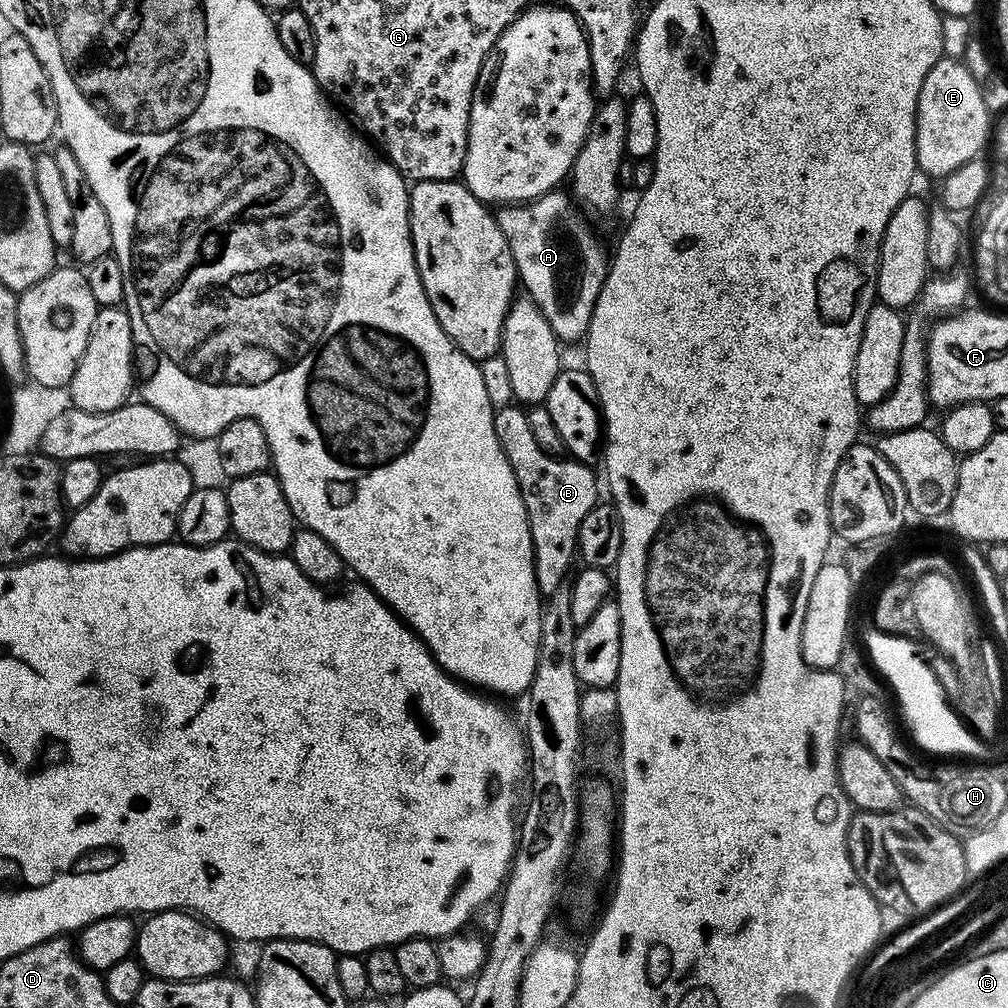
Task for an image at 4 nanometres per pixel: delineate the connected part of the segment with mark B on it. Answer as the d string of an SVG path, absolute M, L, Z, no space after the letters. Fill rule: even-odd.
M523 407L495 409L494 434L498 434L498 442L510 462L510 470L514 470L514 478L526 506L536 581L541 593L552 593L569 579L573 571L572 556L574 560L578 526L582 526L582 518L586 518L586 514L590 514L590 510L598 502L596 476L589 465L564 456L551 456L546 450L542 450L530 430L528 413Z

